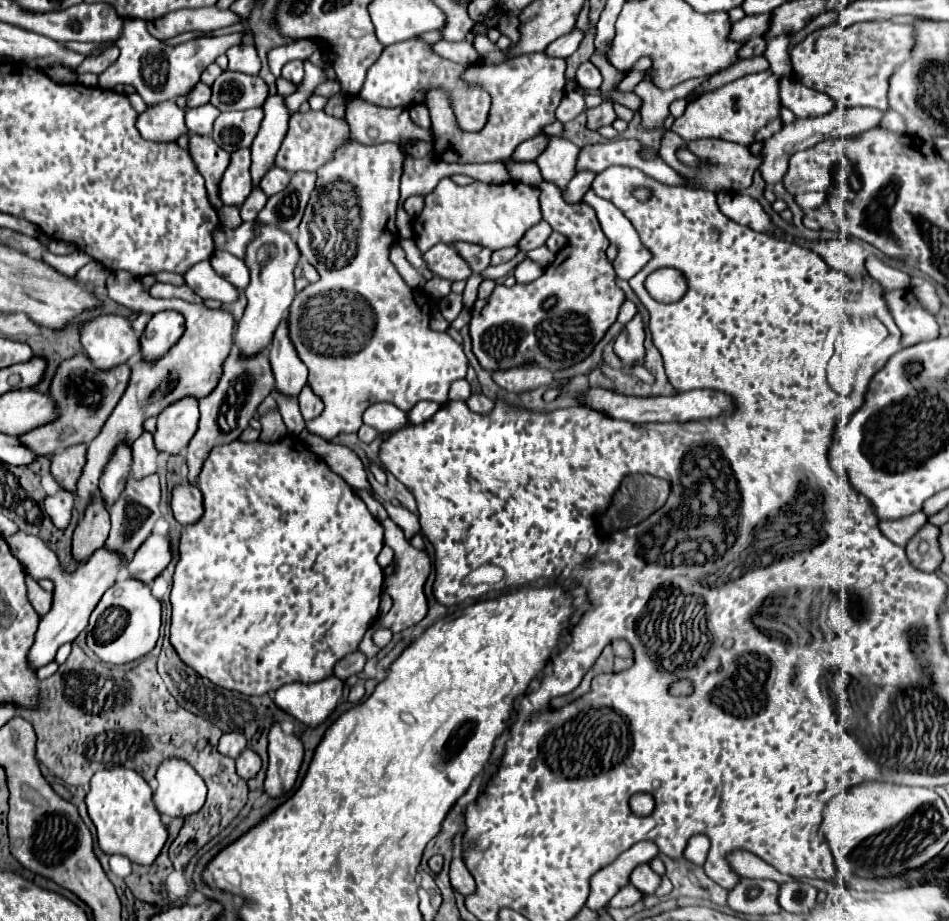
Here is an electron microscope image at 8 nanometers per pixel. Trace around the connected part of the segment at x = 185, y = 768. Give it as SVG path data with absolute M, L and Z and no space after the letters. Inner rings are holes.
M165 758L155 778L159 786L153 802L161 814L185 818L203 806L207 786L185 758Z

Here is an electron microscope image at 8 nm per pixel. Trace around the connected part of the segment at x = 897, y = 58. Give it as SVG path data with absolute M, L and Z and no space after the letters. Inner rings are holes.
M857 22L853 26L839 26L839 24L831 24L825 28L819 28L815 32L811 32L801 44L797 44L791 50L791 60L793 60L793 70L795 76L801 84L825 92L827 96L835 98L837 104L841 106L870 106L887 112L888 104L888 88L887 80L889 76L895 72L895 68L899 64L903 64L913 50L915 44L915 28L913 24L893 24L893 22Z

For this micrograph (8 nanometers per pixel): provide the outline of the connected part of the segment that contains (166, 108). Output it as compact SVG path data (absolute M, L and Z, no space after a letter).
M171 100L147 104L147 110L137 118L137 130L145 140L155 142L177 140L183 132L187 132L185 112Z

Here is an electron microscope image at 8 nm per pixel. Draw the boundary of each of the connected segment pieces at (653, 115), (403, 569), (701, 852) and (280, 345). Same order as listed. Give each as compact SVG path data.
M703 76L699 78L691 78L685 80L681 84L677 84L671 90L657 90L657 86L653 82L639 82L635 86L635 94L643 100L643 116L641 116L641 126L645 130L659 130L663 128L665 118L669 116L669 104L677 98L685 98L689 92L693 92L699 84L707 82L711 76Z
M387 518L381 524L385 528L385 544L389 548L393 548L393 552L395 552L393 572L385 578L385 592L393 598L393 608L389 610L387 616L381 618L381 622L383 622L383 626L391 628L393 632L401 632L401 630L421 622L425 618L425 614L427 614L427 598L423 594L423 584L427 580L431 562L429 562L429 556L427 556L425 550L417 550L405 540L403 530L393 520Z
M695 834L695 836L689 838L687 848L685 848L687 860L697 862L699 866L703 866L705 858L707 858L707 852L709 852L709 838L705 834Z
M287 314L273 334L269 360L271 360L271 368L275 376L275 388L283 394L297 396L307 382L307 366L301 362L301 358L297 358L297 350L289 336Z

